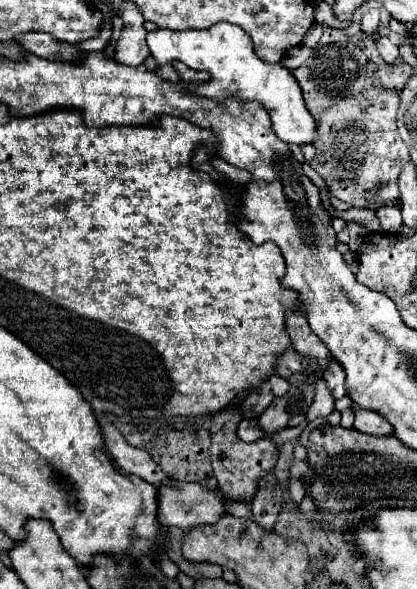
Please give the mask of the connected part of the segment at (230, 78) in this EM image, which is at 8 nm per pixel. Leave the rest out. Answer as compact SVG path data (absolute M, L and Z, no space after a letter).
M217 23L213 27L201 31L169 31L157 29L147 35L147 45L151 55L159 65L167 65L171 61L181 61L189 69L209 71L211 81L205 87L197 87L197 93L209 99L225 101L227 97L235 97L241 101L259 101L273 121L273 133L285 141L295 145L313 143L317 139L317 123L313 115L307 111L301 87L289 69L277 65L269 65L259 61L253 53L251 39L237 25Z

